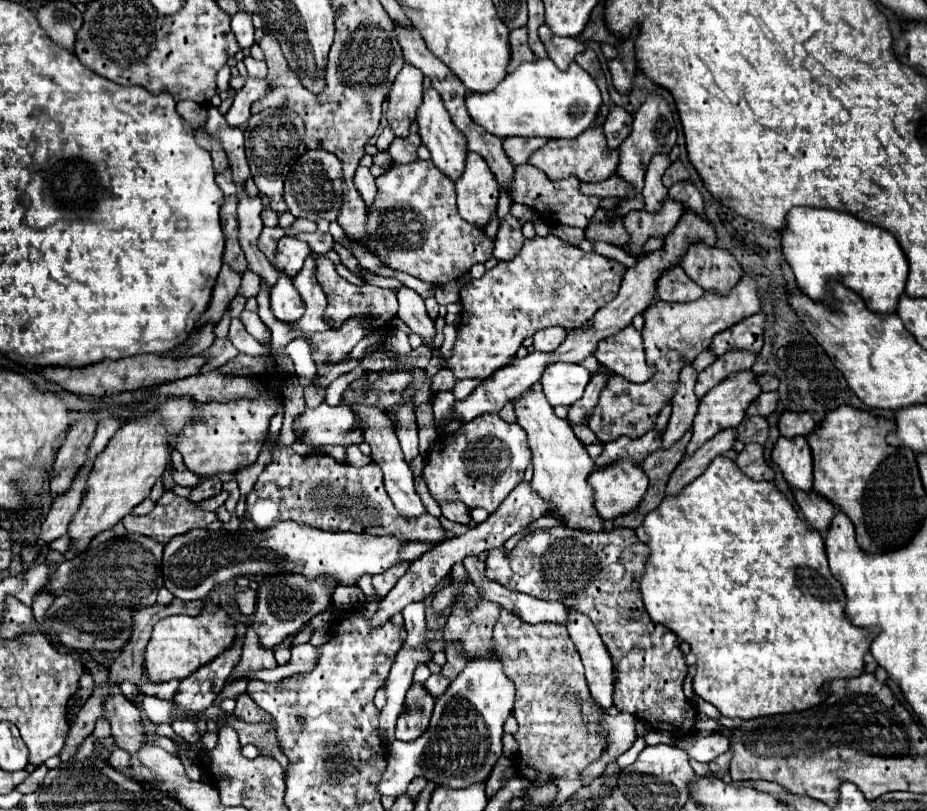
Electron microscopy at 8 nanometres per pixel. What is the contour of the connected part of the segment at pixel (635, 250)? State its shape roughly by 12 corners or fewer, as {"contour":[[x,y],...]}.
{"contour":[[667,199],[657,213],[633,211],[623,223],[629,251],[643,255],[651,237],[667,237],[683,205]]}

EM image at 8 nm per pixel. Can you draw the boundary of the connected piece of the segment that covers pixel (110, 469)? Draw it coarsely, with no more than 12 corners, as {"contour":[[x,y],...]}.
{"contour":[[171,397],[95,459],[71,519],[83,553],[149,497],[197,409]]}

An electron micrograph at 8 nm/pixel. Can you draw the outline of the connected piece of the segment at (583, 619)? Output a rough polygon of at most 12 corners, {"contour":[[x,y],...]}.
{"contour":[[581,611],[567,631],[595,701],[613,705],[611,655]]}

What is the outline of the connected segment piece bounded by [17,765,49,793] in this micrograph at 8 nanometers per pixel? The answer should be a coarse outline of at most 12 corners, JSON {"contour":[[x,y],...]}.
{"contour":[[39,767],[17,787],[19,793],[33,793],[43,783],[47,769]]}

